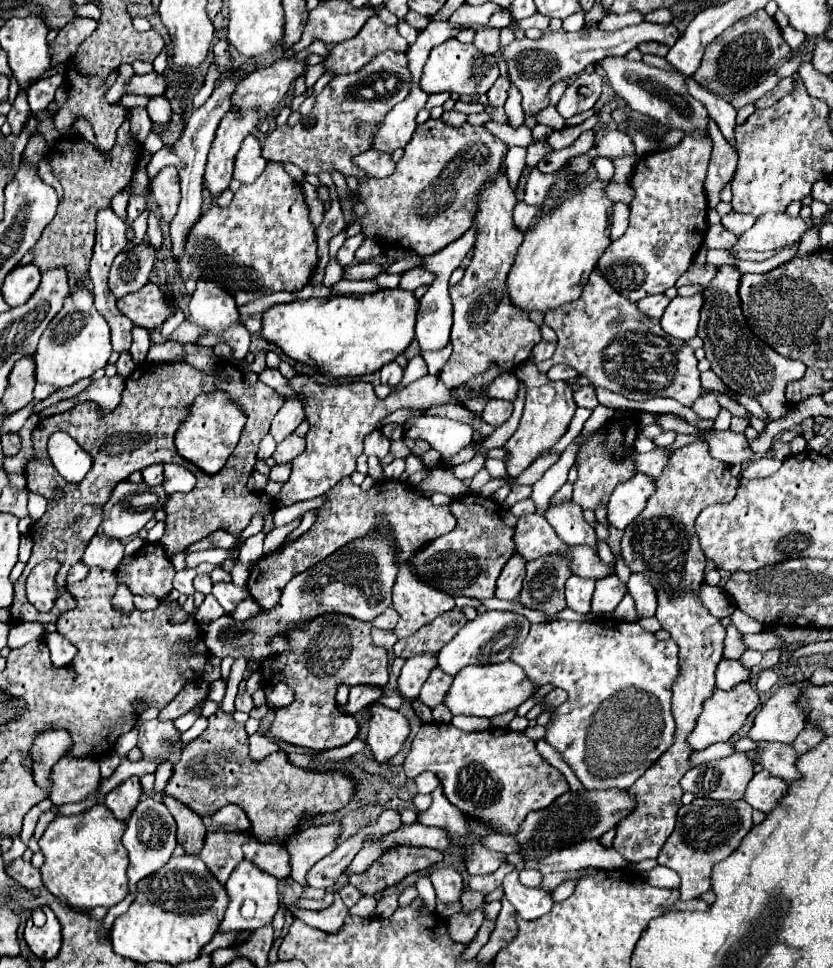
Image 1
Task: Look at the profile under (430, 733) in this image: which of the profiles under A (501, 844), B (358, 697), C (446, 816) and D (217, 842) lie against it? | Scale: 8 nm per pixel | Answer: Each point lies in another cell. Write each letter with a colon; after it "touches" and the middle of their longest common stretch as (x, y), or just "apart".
A: touches (503, 833)
B: apart
C: touches (453, 804)
D: apart

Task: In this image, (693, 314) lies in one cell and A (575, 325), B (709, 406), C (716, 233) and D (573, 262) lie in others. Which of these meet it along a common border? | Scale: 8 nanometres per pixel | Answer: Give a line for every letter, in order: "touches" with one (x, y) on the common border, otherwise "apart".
A: touches (668, 334)
B: apart
C: apart
D: apart

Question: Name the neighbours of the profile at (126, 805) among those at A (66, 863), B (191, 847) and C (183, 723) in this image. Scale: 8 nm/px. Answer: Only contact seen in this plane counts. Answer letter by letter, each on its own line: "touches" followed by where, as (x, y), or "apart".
A: touches (113, 813)
B: apart
C: apart

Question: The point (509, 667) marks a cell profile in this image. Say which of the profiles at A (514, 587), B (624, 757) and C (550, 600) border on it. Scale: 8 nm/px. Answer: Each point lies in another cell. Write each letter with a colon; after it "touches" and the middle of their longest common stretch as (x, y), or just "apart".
A: apart
B: touches (524, 671)
C: apart

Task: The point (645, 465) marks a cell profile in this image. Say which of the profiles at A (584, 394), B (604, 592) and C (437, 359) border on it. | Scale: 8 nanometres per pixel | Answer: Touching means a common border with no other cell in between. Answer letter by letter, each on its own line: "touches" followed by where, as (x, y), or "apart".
A: apart
B: apart
C: apart

